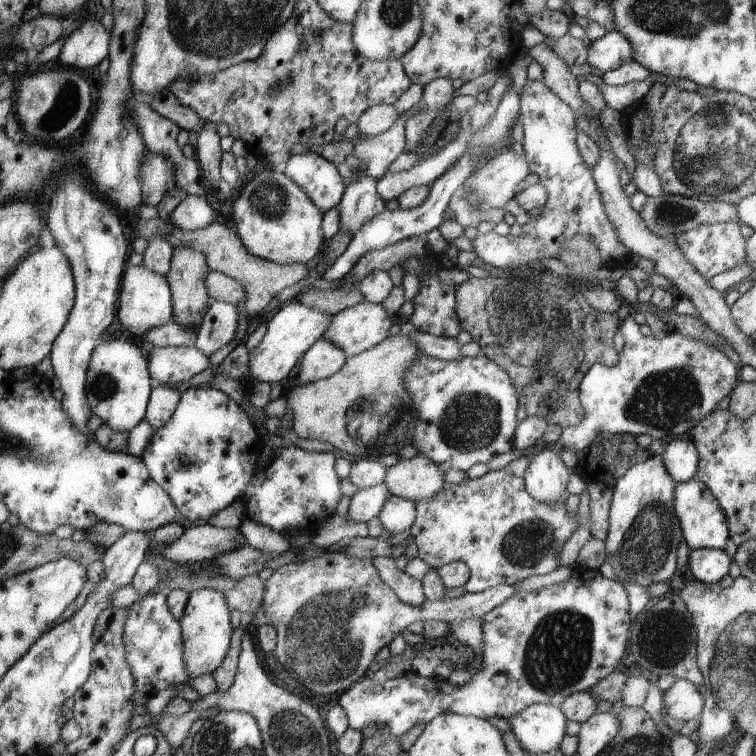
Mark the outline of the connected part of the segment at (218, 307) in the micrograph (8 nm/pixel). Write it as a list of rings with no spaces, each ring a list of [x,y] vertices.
[[[212,301],[192,346],[201,349],[206,356],[212,358],[218,350],[234,340],[239,320],[236,304]]]

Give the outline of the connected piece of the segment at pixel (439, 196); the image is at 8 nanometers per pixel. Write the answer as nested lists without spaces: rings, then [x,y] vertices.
[[[466,150],[452,168],[448,168],[438,180],[436,180],[430,188],[429,198],[421,205],[412,209],[400,209],[390,212],[386,209],[381,215],[374,216],[373,220],[370,220],[365,227],[360,228],[356,234],[352,236],[352,241],[348,244],[348,247],[338,258],[330,264],[327,268],[324,279],[330,282],[340,281],[344,279],[346,274],[349,274],[354,268],[354,264],[365,256],[368,252],[387,248],[404,238],[412,238],[412,236],[426,236],[427,233],[439,228],[440,224],[444,221],[444,213],[447,211],[449,201],[452,195],[457,194],[456,192],[460,189],[464,182],[472,175],[472,166],[474,160],[472,160],[472,154],[470,150]]]

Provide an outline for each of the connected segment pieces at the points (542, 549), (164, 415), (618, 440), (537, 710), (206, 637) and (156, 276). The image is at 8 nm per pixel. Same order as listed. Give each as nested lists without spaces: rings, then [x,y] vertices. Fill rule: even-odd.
[[[522,456],[510,462],[502,470],[489,471],[482,478],[464,479],[460,484],[446,487],[432,500],[420,500],[416,504],[416,518],[409,528],[410,541],[418,547],[418,557],[432,569],[444,564],[464,562],[472,570],[469,583],[463,588],[468,593],[486,591],[488,588],[506,584],[516,585],[526,578],[548,575],[558,569],[558,554],[570,534],[576,530],[576,518],[568,516],[562,508],[565,500],[548,504],[533,497],[526,489],[526,468],[530,467],[530,456]]]
[[[160,383],[158,388],[154,388],[153,395],[149,398],[146,422],[153,430],[166,426],[166,422],[171,420],[180,401],[181,394],[175,387]]]
[[[604,434],[588,450],[580,451],[576,456],[578,466],[574,473],[583,481],[588,484],[602,482],[613,488],[634,464],[649,459],[651,452],[638,446],[634,436]]]
[[[532,704],[526,708],[520,715],[512,716],[509,719],[511,733],[520,746],[524,748],[529,754],[554,752],[560,748],[562,740],[565,739],[566,728],[569,718],[558,706]]]
[[[202,588],[189,594],[184,616],[180,622],[184,632],[185,661],[189,666],[192,681],[198,676],[213,674],[228,653],[232,636],[228,604],[225,594],[214,588]]]
[[[143,265],[126,268],[118,308],[118,320],[126,330],[135,338],[141,339],[146,336],[146,332],[153,331],[154,328],[161,327],[163,323],[172,321],[174,315],[173,290],[166,276]]]

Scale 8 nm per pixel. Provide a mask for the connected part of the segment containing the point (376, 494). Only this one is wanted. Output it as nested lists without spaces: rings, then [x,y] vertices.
[[[383,483],[359,490],[350,500],[348,520],[368,523],[370,520],[377,518],[392,495],[393,492],[389,489],[389,486]]]

